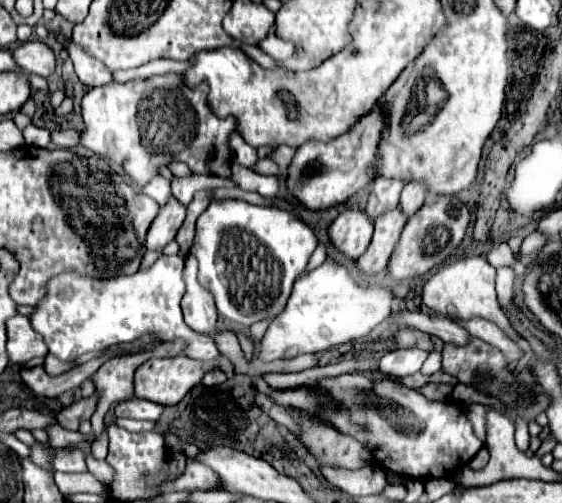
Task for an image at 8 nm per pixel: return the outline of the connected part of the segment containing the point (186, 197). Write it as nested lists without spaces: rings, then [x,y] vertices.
[[[191,172],[189,176],[183,176],[183,178],[173,176],[173,180],[171,180],[173,196],[177,196],[177,200],[183,202],[185,206],[193,200],[195,192],[199,192],[199,190],[232,188],[234,186],[236,186],[235,183],[229,178],[219,178],[213,174],[197,174],[197,172]]]

